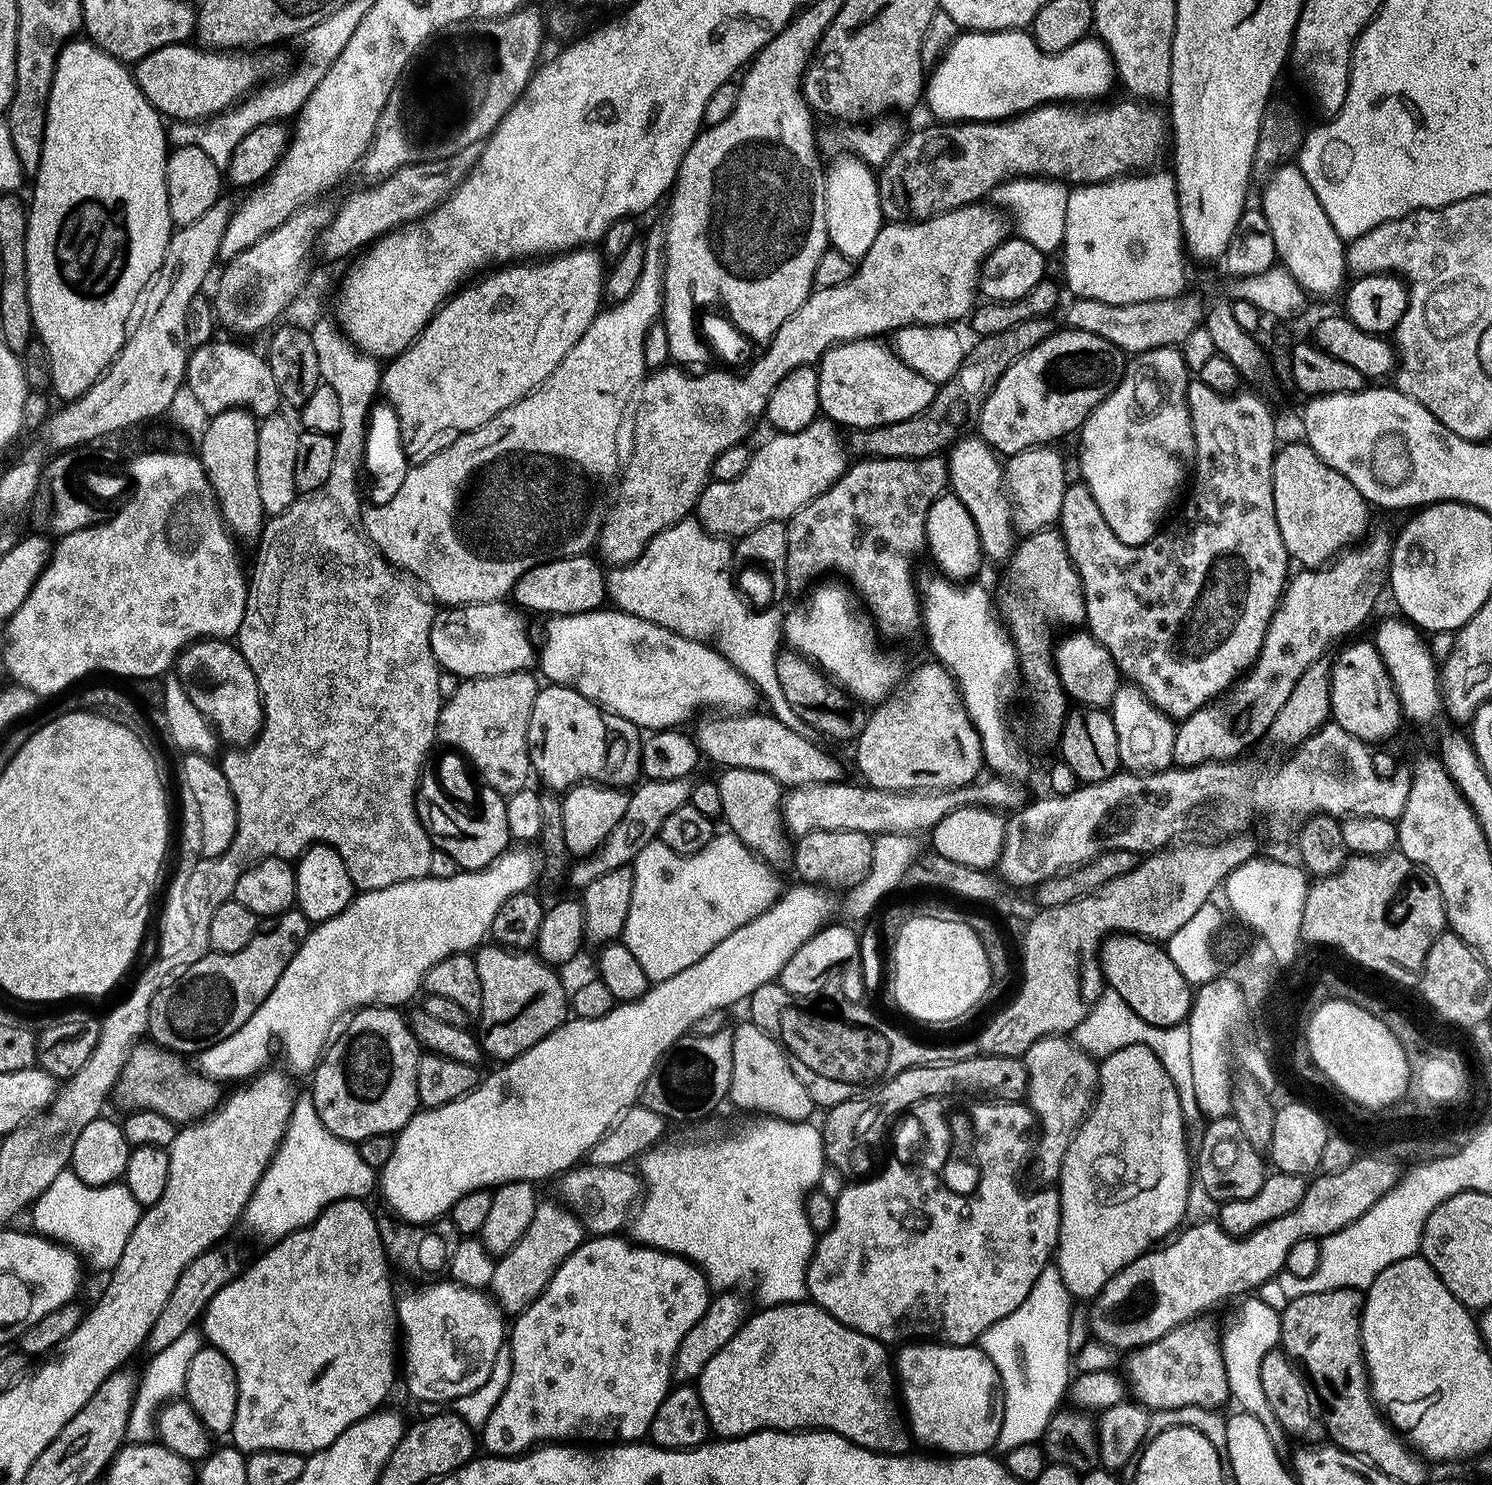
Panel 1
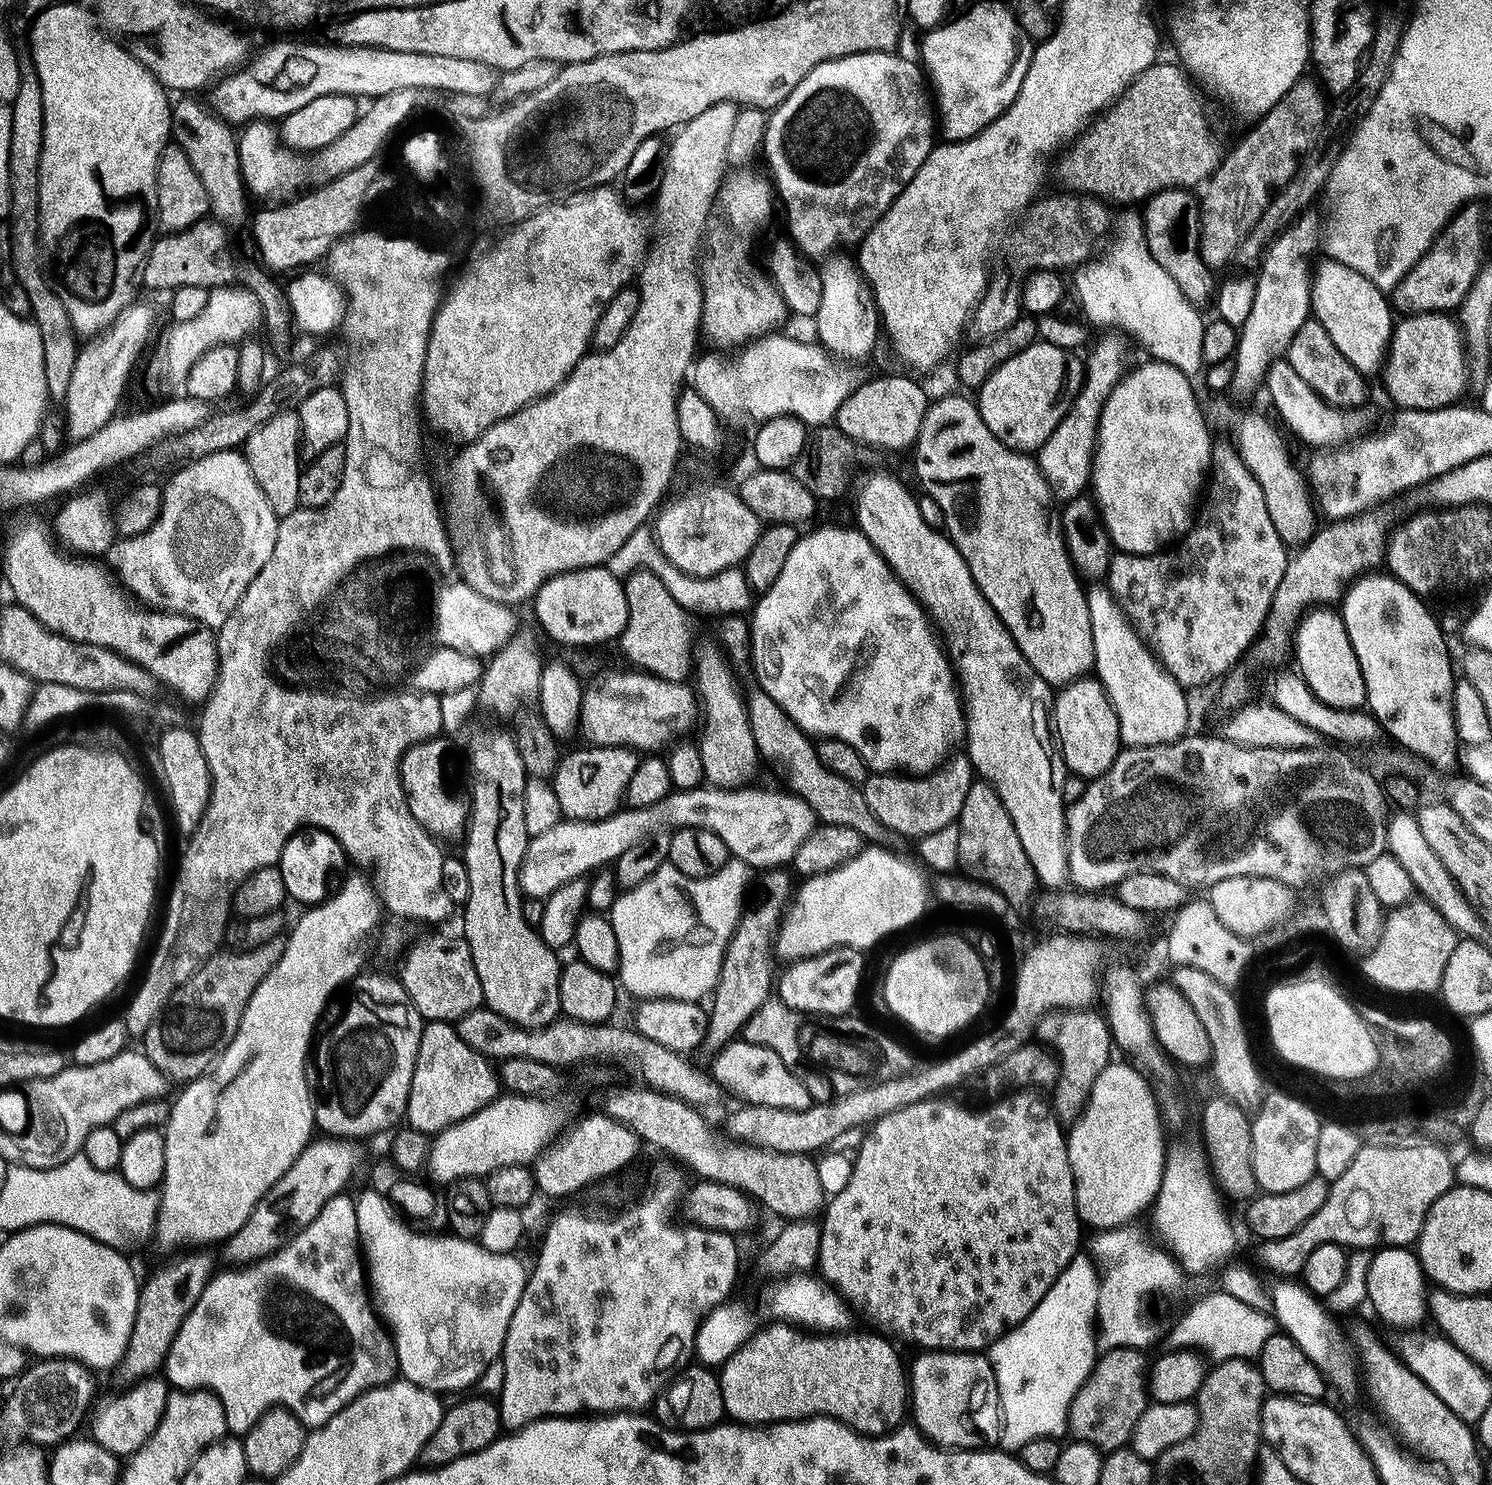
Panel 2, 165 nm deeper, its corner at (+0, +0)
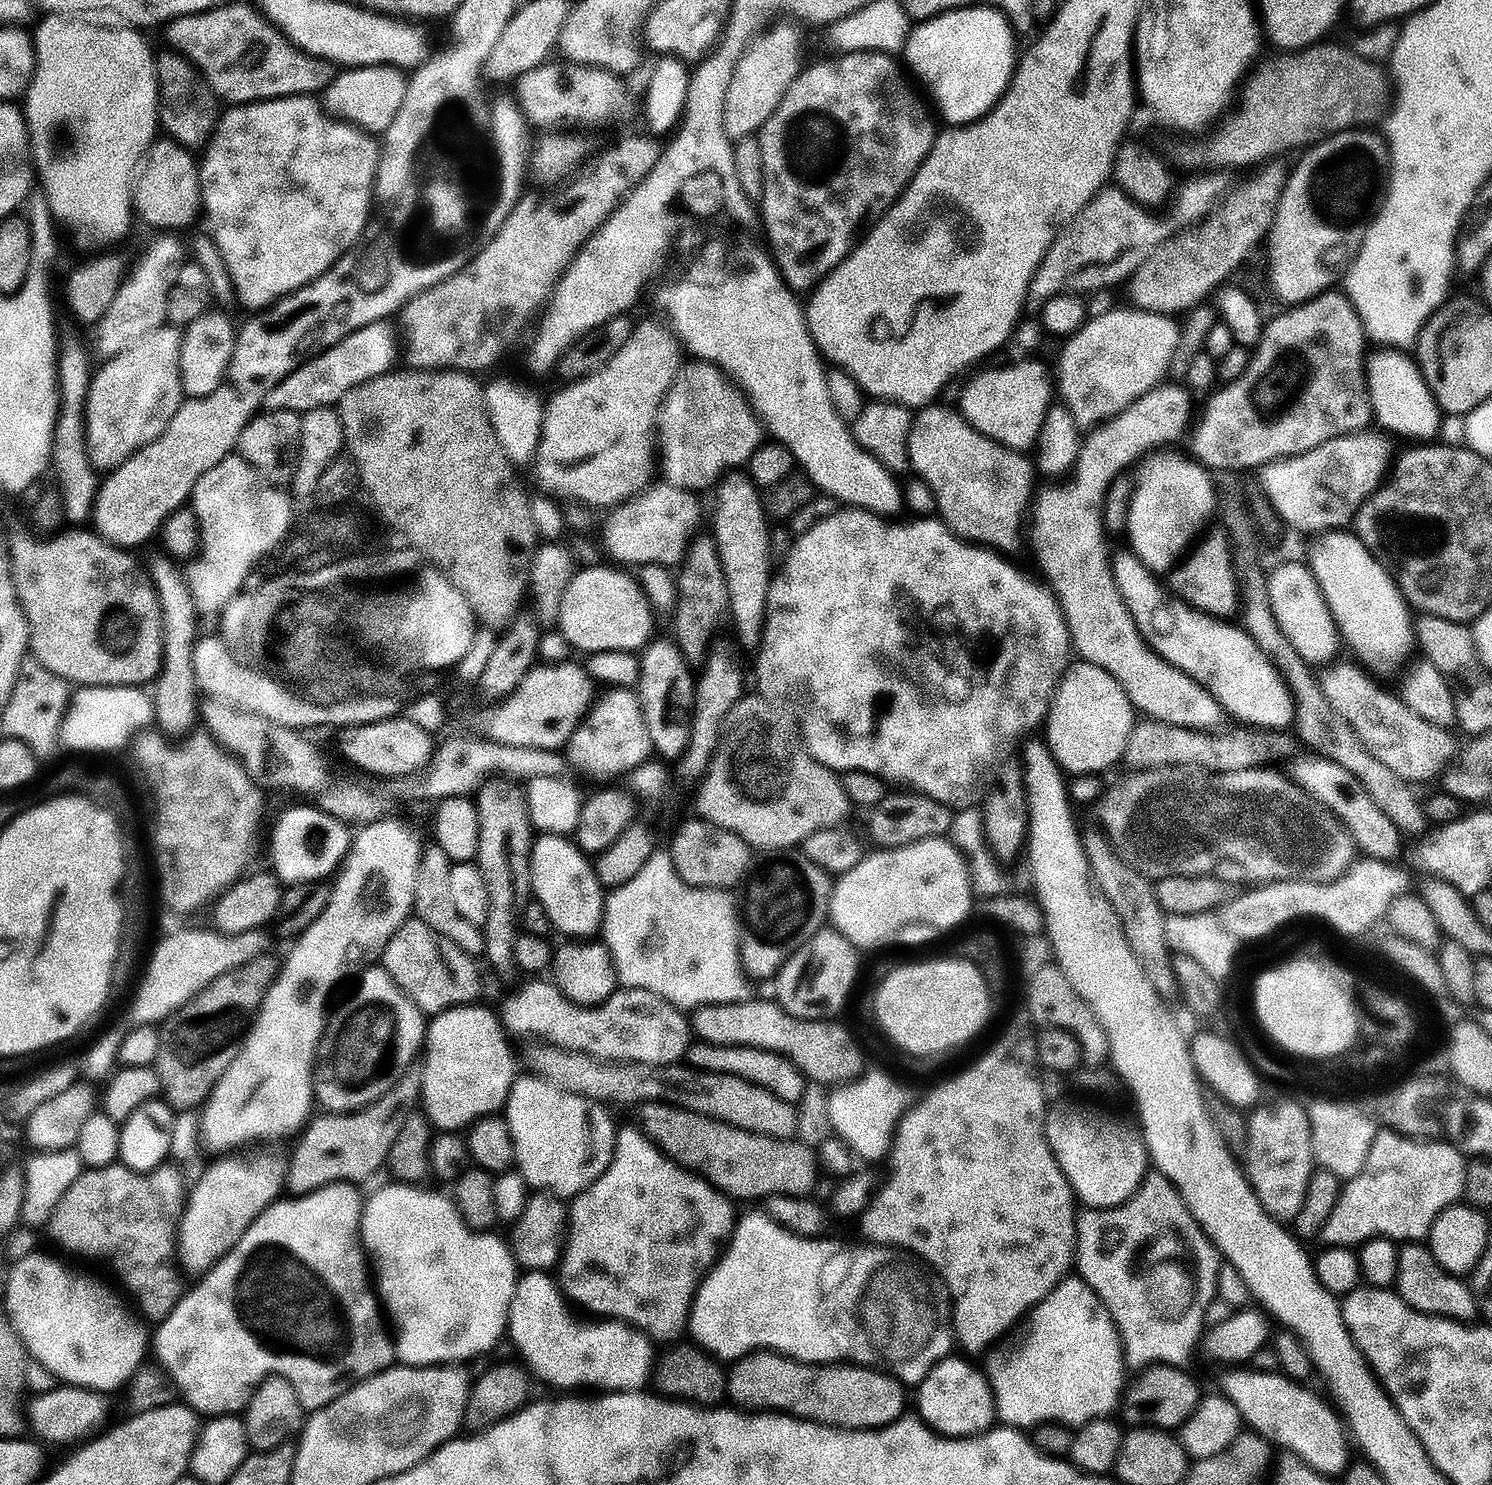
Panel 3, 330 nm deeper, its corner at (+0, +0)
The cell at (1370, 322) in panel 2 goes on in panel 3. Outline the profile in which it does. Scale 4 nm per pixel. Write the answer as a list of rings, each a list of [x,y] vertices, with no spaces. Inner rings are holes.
[[[1400,350],[1376,351],[1380,352],[1367,353],[1364,365],[1364,383],[1368,386],[1368,404],[1375,423],[1380,423],[1377,425],[1393,437],[1409,436],[1412,442],[1431,441],[1440,428],[1442,413],[1420,373],[1420,365]]]

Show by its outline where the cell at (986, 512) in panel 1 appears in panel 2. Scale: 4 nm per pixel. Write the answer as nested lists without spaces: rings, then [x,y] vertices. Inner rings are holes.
[[[944,396],[941,400],[933,399],[928,405],[926,414],[922,418],[922,426],[918,430],[918,438],[914,445],[916,452],[916,476],[920,479],[923,495],[934,498],[941,507],[943,516],[943,531],[949,540],[962,554],[966,566],[970,566],[970,574],[978,586],[978,590],[994,606],[998,618],[1006,626],[1006,630],[1014,638],[1018,650],[1030,662],[1030,666],[1041,676],[1044,681],[1053,686],[1071,684],[1073,680],[1087,677],[1095,669],[1096,659],[1094,658],[1094,634],[1090,630],[1090,606],[1088,605],[1088,594],[1076,567],[1068,557],[1068,546],[1064,543],[1064,527],[1060,525],[1060,513],[1058,501],[1053,496],[1042,470],[1036,464],[1035,459],[1029,453],[1015,452],[1010,446],[1001,442],[982,422],[982,414],[975,399],[967,400],[964,396]]]

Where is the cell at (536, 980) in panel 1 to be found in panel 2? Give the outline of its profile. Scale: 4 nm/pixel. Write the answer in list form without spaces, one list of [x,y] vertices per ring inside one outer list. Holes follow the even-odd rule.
[[[488,728],[478,733],[468,752],[468,768],[472,771],[472,792],[470,788],[470,811],[466,835],[462,840],[462,859],[470,881],[470,894],[462,905],[462,935],[470,946],[474,970],[478,970],[478,982],[482,982],[484,1004],[518,1026],[541,1028],[561,1015],[558,978],[562,960],[556,957],[559,956],[557,949],[548,946],[537,929],[528,924],[524,917],[525,897],[520,891],[520,864],[530,839],[526,830],[524,805],[524,791],[529,776],[523,768],[522,754],[516,745],[515,735],[511,731],[503,732],[500,728]]]

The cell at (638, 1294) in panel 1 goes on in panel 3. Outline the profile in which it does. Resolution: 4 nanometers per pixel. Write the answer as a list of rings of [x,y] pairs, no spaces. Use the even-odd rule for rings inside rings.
[[[631,1126],[632,1128],[623,1128],[621,1127],[616,1133],[616,1148],[612,1151],[612,1161],[610,1166],[597,1178],[593,1184],[585,1190],[585,1192],[579,1192],[576,1196],[571,1197],[570,1203],[567,1205],[568,1209],[568,1231],[564,1238],[564,1250],[560,1254],[560,1263],[558,1265],[558,1283],[560,1286],[560,1291],[564,1293],[565,1297],[577,1309],[585,1308],[585,1313],[591,1314],[596,1318],[607,1318],[610,1320],[622,1320],[625,1324],[632,1325],[633,1328],[638,1328],[640,1331],[645,1332],[646,1335],[652,1337],[653,1341],[660,1342],[660,1340],[672,1340],[668,1342],[676,1342],[681,1339],[680,1336],[685,1335],[686,1329],[688,1328],[688,1317],[692,1310],[692,1299],[696,1296],[696,1290],[700,1287],[700,1281],[707,1276],[708,1271],[712,1268],[712,1265],[720,1259],[720,1254],[722,1249],[727,1245],[733,1231],[734,1225],[738,1219],[737,1213],[732,1213],[732,1207],[734,1207],[733,1201],[729,1197],[725,1196],[723,1192],[719,1192],[714,1185],[709,1184],[707,1180],[702,1179],[702,1177],[696,1175],[694,1172],[688,1171],[687,1168],[683,1168],[680,1164],[676,1164],[672,1159],[663,1152],[656,1144],[647,1136],[644,1132],[640,1131],[639,1127]]]

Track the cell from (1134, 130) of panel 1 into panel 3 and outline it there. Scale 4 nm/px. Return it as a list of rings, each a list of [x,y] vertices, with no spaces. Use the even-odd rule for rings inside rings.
[[[1328,42],[1282,52],[1277,60],[1257,63],[1243,81],[1238,98],[1240,109],[1229,111],[1201,144],[1182,145],[1176,152],[1177,162],[1192,168],[1188,170],[1248,168],[1275,157],[1275,152],[1292,146],[1304,148],[1335,132],[1378,120],[1392,97],[1387,71],[1377,61],[1365,60],[1349,47],[1324,43]]]

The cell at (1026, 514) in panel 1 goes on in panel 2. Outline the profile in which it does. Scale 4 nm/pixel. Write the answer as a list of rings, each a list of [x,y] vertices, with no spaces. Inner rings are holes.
[[[1108,330],[1100,334],[1096,345],[1094,344],[1095,340],[1087,349],[1089,352],[1084,360],[1084,381],[1070,410],[1062,418],[1062,422],[1054,426],[1054,434],[1046,438],[1046,442],[1034,456],[1053,496],[1060,502],[1067,502],[1075,496],[1085,495],[1092,479],[1092,456],[1096,453],[1096,435],[1100,425],[1102,406],[1106,406],[1106,398],[1110,398],[1114,386],[1130,368],[1130,363],[1128,364],[1129,337],[1115,330]]]

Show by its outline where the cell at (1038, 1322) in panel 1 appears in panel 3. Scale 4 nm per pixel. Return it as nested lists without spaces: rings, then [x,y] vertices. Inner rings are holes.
[[[1069,1274],[1045,1300],[1031,1309],[1032,1320],[1024,1341],[1013,1352],[987,1353],[986,1375],[996,1403],[996,1418],[1001,1425],[1031,1430],[1041,1424],[1079,1426],[1109,1415],[1116,1403],[1121,1403],[1126,1388],[1124,1380],[1124,1345],[1118,1342],[1116,1323],[1108,1308],[1094,1294],[1092,1287],[1079,1274]]]

